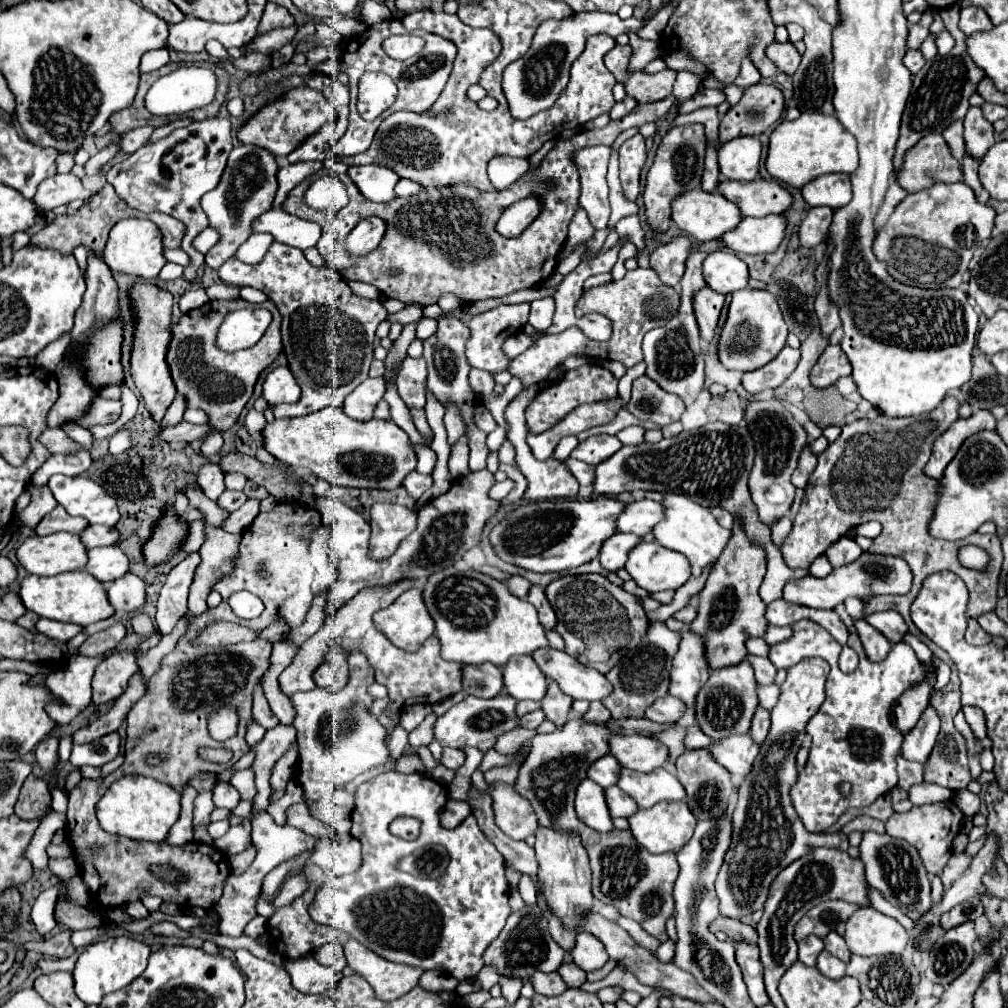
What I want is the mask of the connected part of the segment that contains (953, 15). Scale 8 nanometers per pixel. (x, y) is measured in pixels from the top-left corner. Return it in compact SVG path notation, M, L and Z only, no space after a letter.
M952 5L940 11L940 16L946 26L946 29L954 36L956 46L950 54L946 56L936 56L924 64L924 68L914 76L912 80L912 90L910 98L906 104L906 110L902 114L902 124L900 124L900 138L896 144L894 152L894 172L902 168L904 154L926 134L942 132L948 124L952 124L956 118L964 118L970 104L968 98L970 94L976 92L978 82L984 78L984 70L980 70L972 58L966 52L966 36L960 32L958 27L960 7Z

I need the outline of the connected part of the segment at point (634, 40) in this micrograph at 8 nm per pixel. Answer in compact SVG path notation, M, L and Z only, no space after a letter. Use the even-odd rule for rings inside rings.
M636 34L630 36L630 46L632 46L632 50L634 50L634 54L632 54L632 58L630 58L630 64L628 64L628 70L630 70L630 72L642 70L650 60L654 60L654 58L660 54L660 44L658 44L658 42L642 40L642 38L638 38Z

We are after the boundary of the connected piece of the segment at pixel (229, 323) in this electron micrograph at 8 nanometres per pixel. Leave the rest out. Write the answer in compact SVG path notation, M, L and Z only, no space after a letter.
M264 308L236 310L224 318L218 332L218 346L222 350L240 350L254 346L270 326L272 316Z

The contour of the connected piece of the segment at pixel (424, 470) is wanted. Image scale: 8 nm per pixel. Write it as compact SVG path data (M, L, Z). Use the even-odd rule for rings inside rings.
M414 446L414 450L416 450L416 454L418 454L418 466L416 466L416 470L418 470L420 474L432 474L434 464L436 464L436 454L434 454L430 448L420 450L420 446Z

